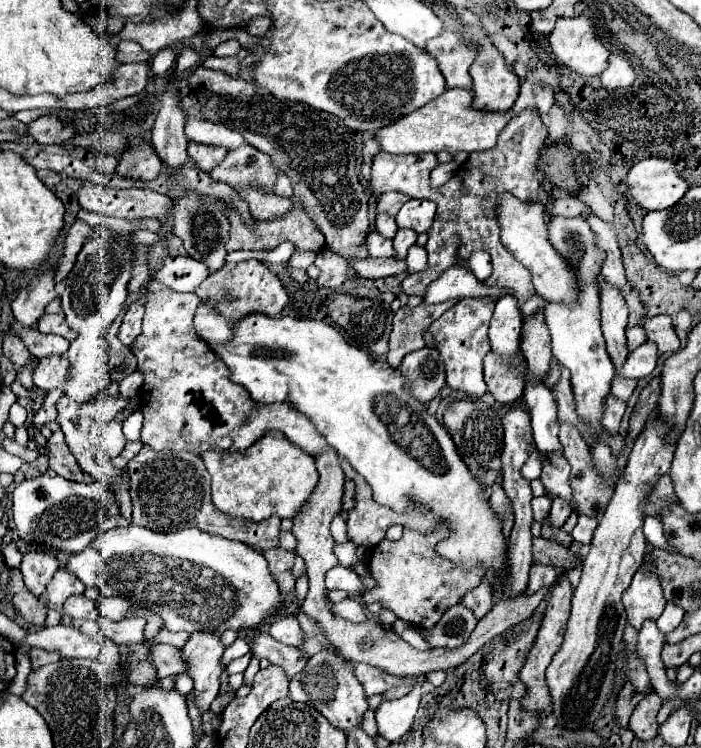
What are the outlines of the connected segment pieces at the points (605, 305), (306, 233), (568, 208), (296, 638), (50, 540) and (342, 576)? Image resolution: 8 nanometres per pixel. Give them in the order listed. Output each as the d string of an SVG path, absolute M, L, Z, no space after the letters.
M600 281L600 289L602 289L602 317L600 317L602 333L606 339L608 355L616 371L620 371L628 359L628 347L626 347L628 307L624 303L622 293L616 293L616 289L608 289L604 281Z
M292 203L292 209L284 217L280 217L276 221L254 221L252 227L244 225L242 217L238 215L238 211L232 205L226 205L224 211L226 211L228 219L230 219L230 239L226 243L228 253L238 251L238 249L272 251L284 241L290 241L296 251L322 251L324 249L324 235L316 229L316 225L312 225L312 219L304 213L304 209L298 203Z
M560 197L560 199L554 199L550 213L564 215L564 217L578 217L578 215L586 215L592 211L584 201L576 199L576 197Z
M288 615L284 619L278 619L272 629L270 629L270 635L284 643L284 645L290 645L290 647L300 647L304 643L304 631L300 629L298 621L294 615Z
M40 475L36 479L22 481L14 489L12 503L14 523L18 529L16 533L20 539L28 539L34 545L48 545L68 553L78 553L88 547L92 537L118 527L120 507L112 497L112 491L98 481L78 483L66 481L58 475Z
M336 565L332 567L328 573L326 573L326 589L342 589L346 591L348 595L364 595L366 587L362 585L362 579L348 567L342 567L342 565Z

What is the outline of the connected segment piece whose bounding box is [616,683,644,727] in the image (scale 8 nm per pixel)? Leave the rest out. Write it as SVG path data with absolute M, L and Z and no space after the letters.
M628 683L628 685L622 687L622 691L620 691L620 695L618 695L618 701L616 701L616 717L618 717L618 723L620 723L622 727L628 725L628 719L630 719L634 707L638 705L638 701L640 701L642 697L644 697L644 693L636 691L636 689L632 687L632 683Z

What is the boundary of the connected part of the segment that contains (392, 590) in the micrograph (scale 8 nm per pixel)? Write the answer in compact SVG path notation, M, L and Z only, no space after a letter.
M440 525L432 533L418 533L406 529L400 541L388 541L388 539L380 541L372 549L368 563L372 577L376 579L376 587L366 591L362 601L366 605L378 601L382 607L394 611L394 615L404 623L420 629L432 629L436 621L442 617L442 613L448 607L460 603L464 595L472 591L476 585L480 585L480 579L484 577L484 569L464 571L458 565L440 559L434 547L446 535L448 529Z

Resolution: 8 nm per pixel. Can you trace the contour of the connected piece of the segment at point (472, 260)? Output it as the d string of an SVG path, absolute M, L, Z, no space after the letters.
M474 251L468 257L468 267L470 271L476 275L478 281L484 281L488 275L492 275L492 263L490 263L490 255L482 253L482 251Z

